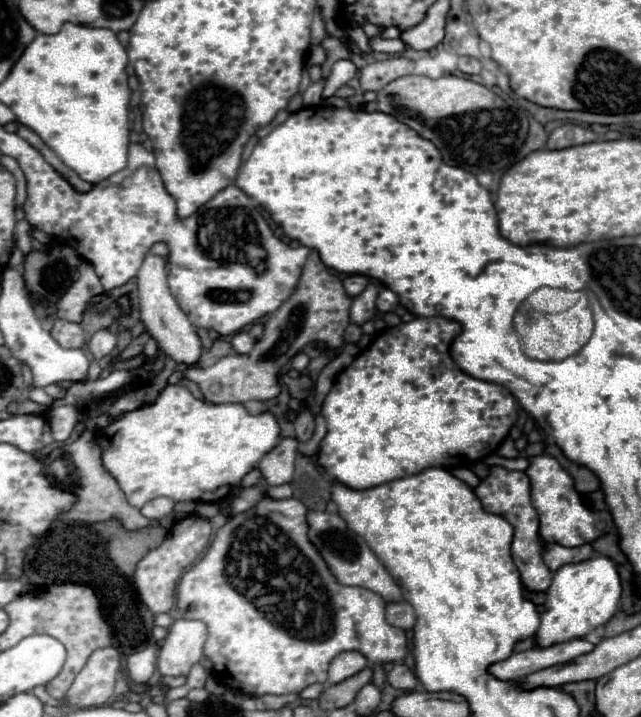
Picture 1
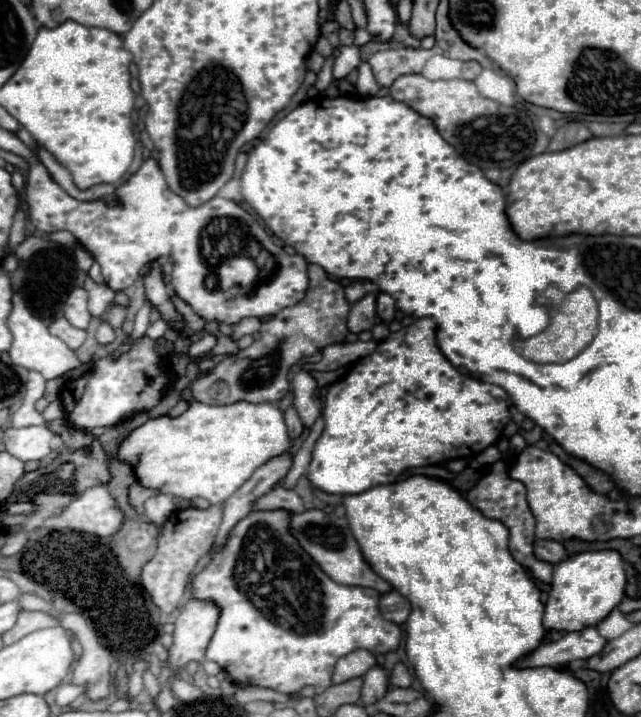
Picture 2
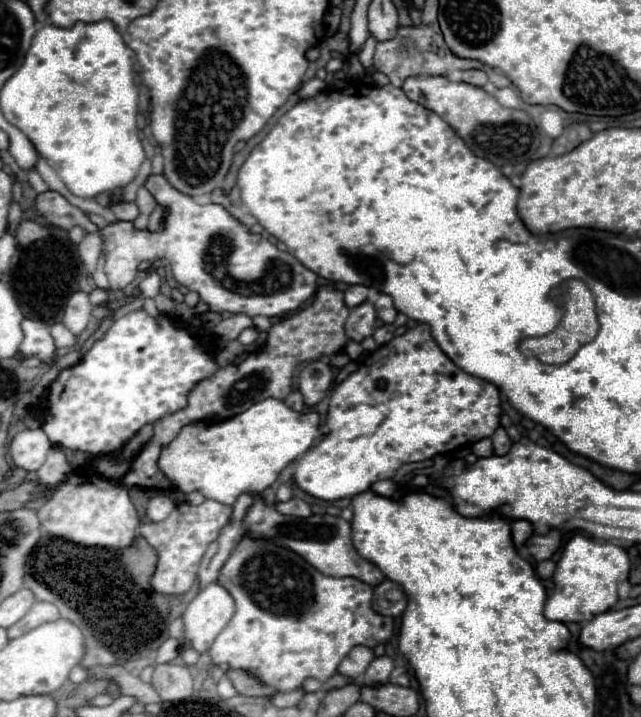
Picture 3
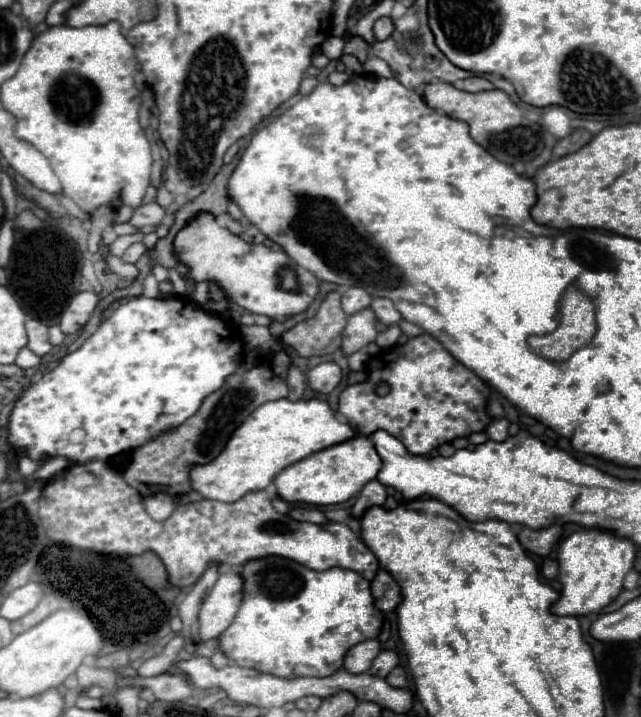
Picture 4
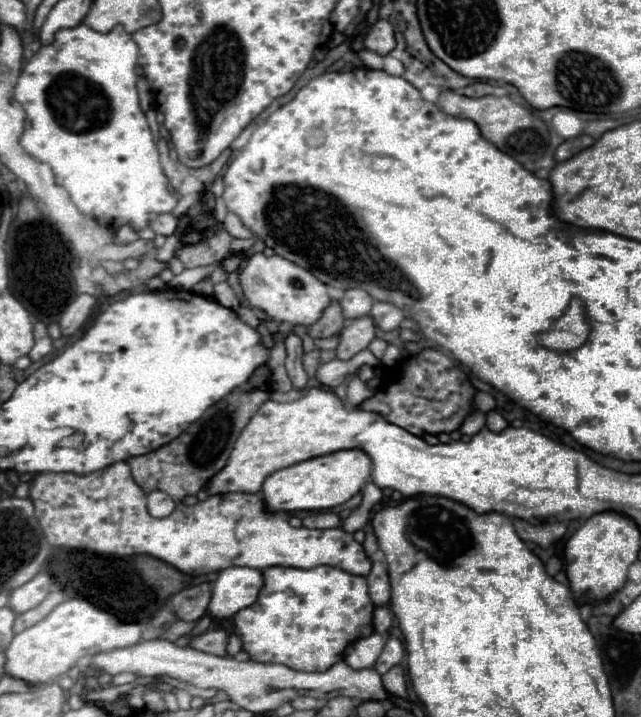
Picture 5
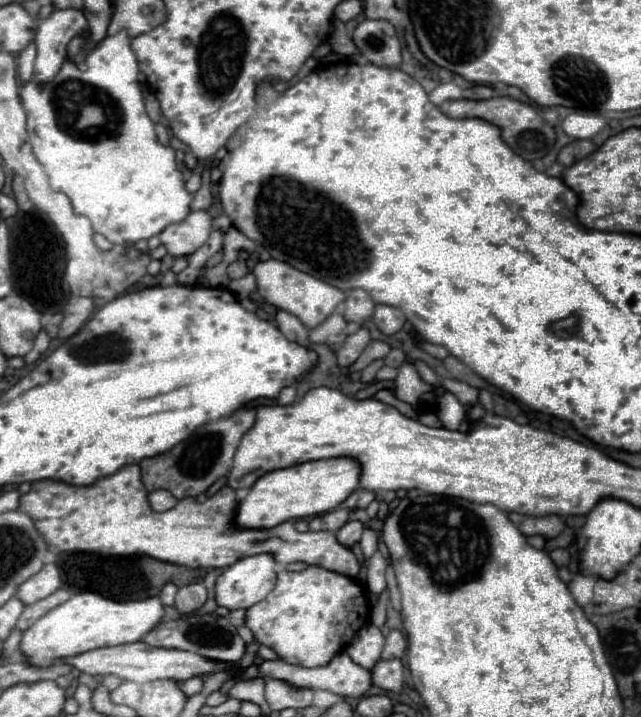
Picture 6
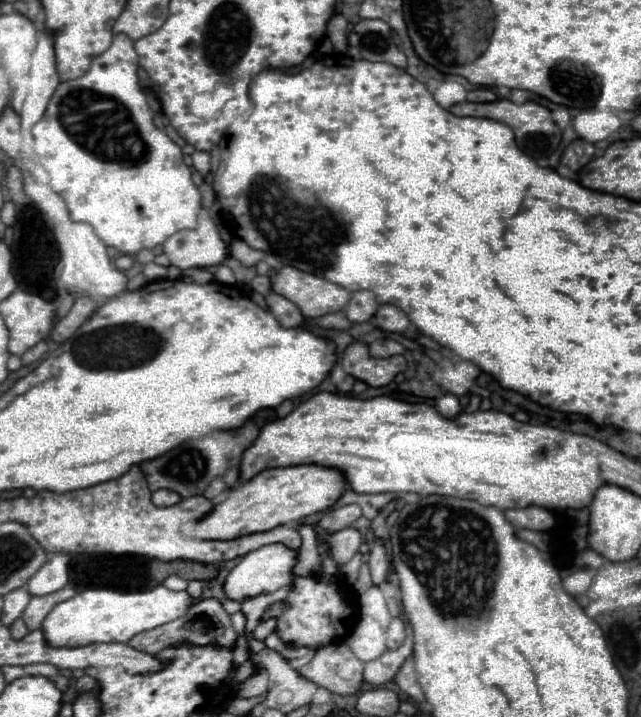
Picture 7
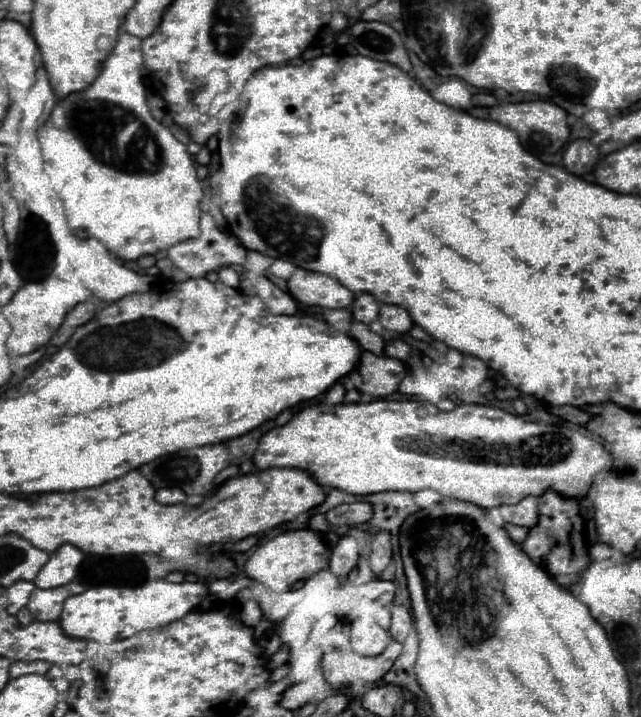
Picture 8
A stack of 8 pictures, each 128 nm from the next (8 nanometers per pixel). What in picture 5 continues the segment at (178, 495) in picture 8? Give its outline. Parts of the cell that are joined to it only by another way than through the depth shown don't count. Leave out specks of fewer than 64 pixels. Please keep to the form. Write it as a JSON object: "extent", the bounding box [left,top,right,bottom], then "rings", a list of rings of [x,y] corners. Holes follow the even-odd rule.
{"extent":[148,490,176,518],"rings":[[[160,490],[148,494],[148,512],[154,518],[166,518],[174,512],[174,508],[176,508],[176,502],[168,494],[162,494]]]}

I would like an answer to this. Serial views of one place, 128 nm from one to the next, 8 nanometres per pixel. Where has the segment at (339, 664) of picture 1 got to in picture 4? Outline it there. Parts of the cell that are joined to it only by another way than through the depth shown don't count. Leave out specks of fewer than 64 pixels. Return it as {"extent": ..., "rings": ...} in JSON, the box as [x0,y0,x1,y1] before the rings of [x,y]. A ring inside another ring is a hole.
{"extent":[344,640,380,674],"rings":[[[366,640],[366,642],[360,642],[358,646],[354,646],[346,658],[344,658],[344,670],[352,672],[352,674],[362,674],[362,672],[368,672],[372,660],[378,656],[380,652],[380,644],[378,640]]]}

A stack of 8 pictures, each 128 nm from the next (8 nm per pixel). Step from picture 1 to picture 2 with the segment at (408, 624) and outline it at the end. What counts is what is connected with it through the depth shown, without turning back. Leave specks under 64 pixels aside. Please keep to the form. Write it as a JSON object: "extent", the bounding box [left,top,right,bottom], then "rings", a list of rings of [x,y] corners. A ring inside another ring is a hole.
{"extent":[380,590,410,624],"rings":[[[392,590],[390,594],[384,594],[380,600],[380,612],[386,620],[394,622],[394,624],[404,624],[410,616],[410,602],[398,594],[396,590]]]}

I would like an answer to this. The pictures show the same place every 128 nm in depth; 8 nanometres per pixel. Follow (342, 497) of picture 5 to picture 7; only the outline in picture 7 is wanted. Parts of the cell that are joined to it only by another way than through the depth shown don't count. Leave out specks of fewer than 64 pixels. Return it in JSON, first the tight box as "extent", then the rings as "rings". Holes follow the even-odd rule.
{"extent":[188,466,346,540],"rings":[[[326,466],[270,468],[256,474],[250,482],[242,482],[238,490],[230,490],[228,498],[214,506],[214,514],[210,514],[210,518],[202,518],[202,522],[194,522],[188,534],[206,540],[230,540],[242,534],[266,532],[332,508],[344,494],[346,486],[346,476],[340,470]]]}

